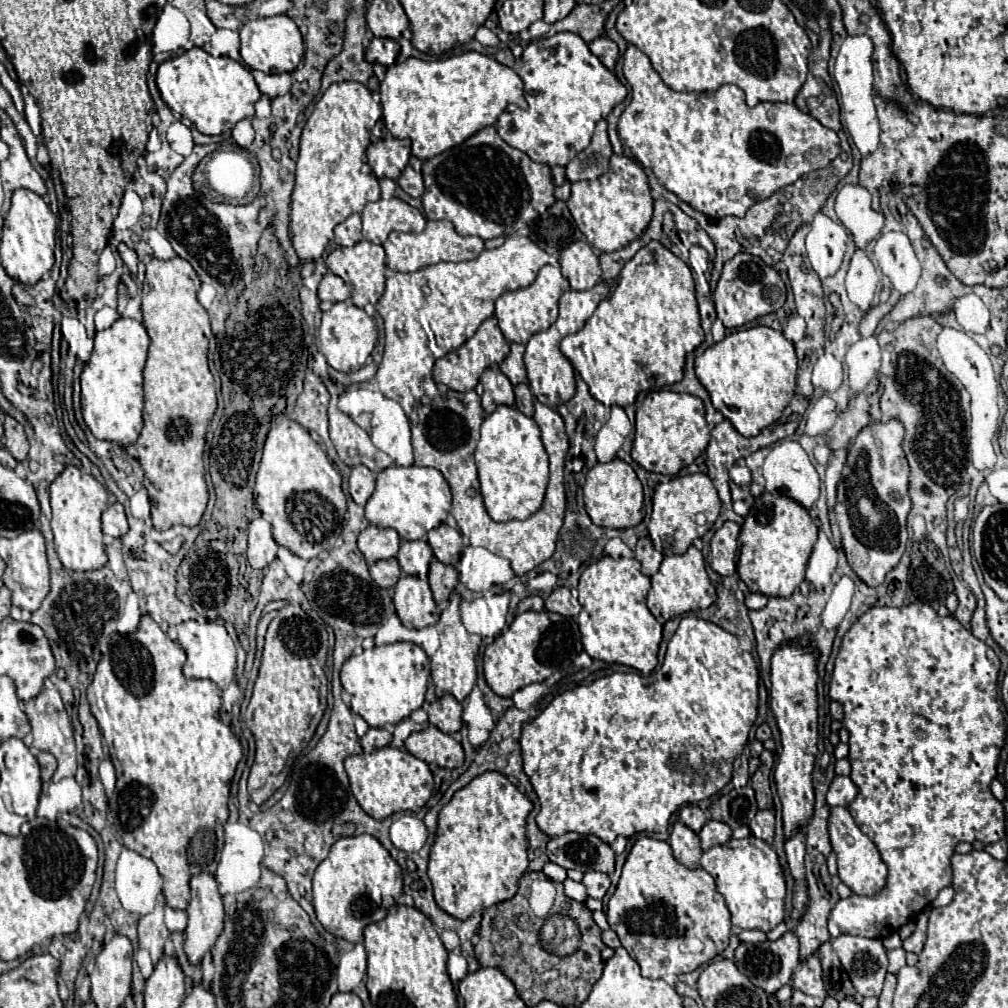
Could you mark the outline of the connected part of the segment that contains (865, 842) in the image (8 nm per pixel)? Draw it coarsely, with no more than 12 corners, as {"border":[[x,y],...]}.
{"border":[[847,808],[829,814],[839,878],[861,896],[885,886],[887,866]]}

